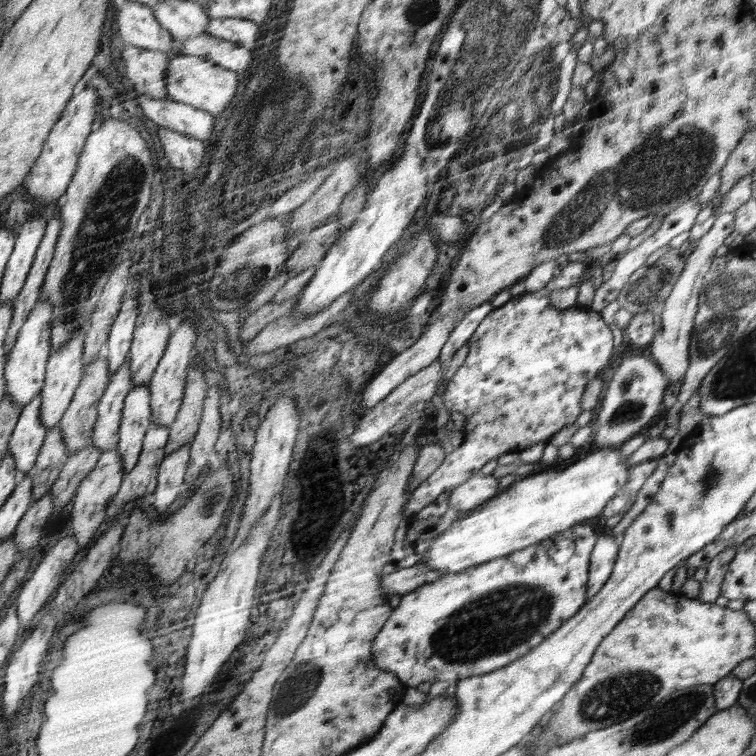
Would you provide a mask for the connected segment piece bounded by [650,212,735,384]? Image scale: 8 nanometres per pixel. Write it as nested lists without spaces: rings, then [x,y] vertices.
[[[735,212],[716,217],[714,225],[708,233],[697,240],[697,246],[685,262],[678,280],[673,284],[669,295],[665,298],[660,311],[662,312],[661,323],[653,336],[650,350],[653,360],[664,369],[664,373],[670,379],[670,384],[676,384],[689,367],[689,340],[693,329],[693,322],[697,314],[699,294],[702,290],[703,280],[711,267],[713,258],[724,251],[724,240],[729,234],[735,231]]]

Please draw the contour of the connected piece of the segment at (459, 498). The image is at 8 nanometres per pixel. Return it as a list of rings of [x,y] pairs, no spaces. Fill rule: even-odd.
[[[480,473],[471,476],[465,484],[450,492],[449,507],[457,508],[462,514],[484,506],[500,492],[500,480],[493,475]]]

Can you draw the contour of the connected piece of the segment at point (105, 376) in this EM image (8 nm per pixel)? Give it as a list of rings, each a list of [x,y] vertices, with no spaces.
[[[106,342],[101,346],[98,356],[85,367],[84,378],[82,378],[80,386],[77,387],[77,392],[69,404],[68,411],[61,419],[60,429],[62,429],[62,437],[64,437],[68,456],[81,451],[92,440],[93,432],[96,430],[98,404],[100,404],[100,398],[104,394],[110,379],[108,358],[109,348],[108,342]]]

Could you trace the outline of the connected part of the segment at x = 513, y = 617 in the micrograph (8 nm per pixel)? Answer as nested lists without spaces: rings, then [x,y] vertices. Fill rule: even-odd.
[[[578,523],[532,547],[480,564],[468,571],[439,576],[434,582],[403,594],[389,622],[385,623],[374,639],[375,665],[383,671],[393,672],[408,687],[416,688],[422,682],[453,682],[485,675],[528,655],[588,602],[589,568],[597,535],[590,525]],[[560,546],[574,548],[574,553],[564,564],[556,564],[552,558],[552,550],[558,550]]]

